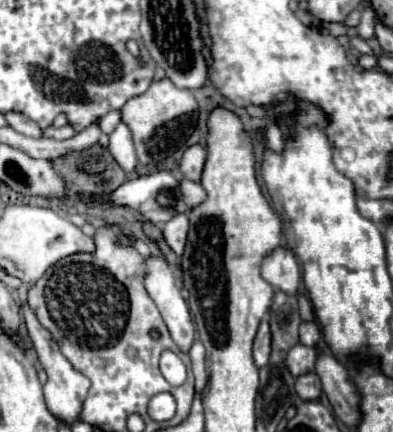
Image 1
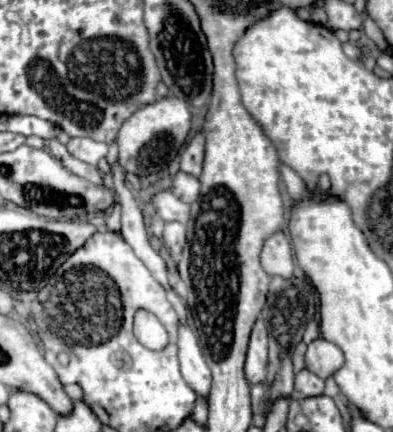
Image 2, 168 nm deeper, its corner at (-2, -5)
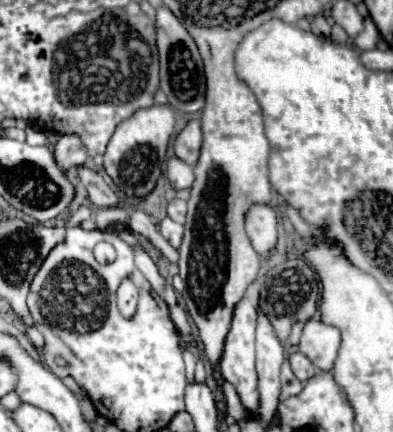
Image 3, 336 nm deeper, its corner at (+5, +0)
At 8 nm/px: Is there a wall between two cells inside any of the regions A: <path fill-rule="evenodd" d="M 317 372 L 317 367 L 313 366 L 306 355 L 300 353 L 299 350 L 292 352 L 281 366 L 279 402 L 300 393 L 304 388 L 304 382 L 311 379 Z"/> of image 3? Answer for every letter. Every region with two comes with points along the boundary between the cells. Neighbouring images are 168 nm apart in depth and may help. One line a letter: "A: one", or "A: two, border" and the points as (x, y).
A: two, border (287, 357), (291, 371), (303, 382)

